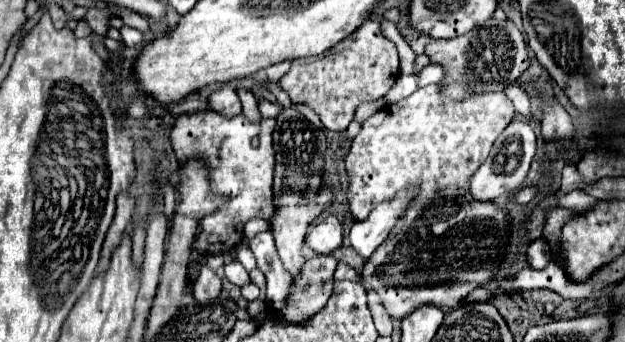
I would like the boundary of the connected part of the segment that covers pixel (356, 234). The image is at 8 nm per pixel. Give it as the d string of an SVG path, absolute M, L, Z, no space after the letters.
M410 191L400 193L394 201L378 205L372 211L372 217L368 217L366 221L356 221L348 233L348 243L352 253L358 255L362 261L366 261L378 249L378 245L388 237L390 227L394 227L408 199Z

